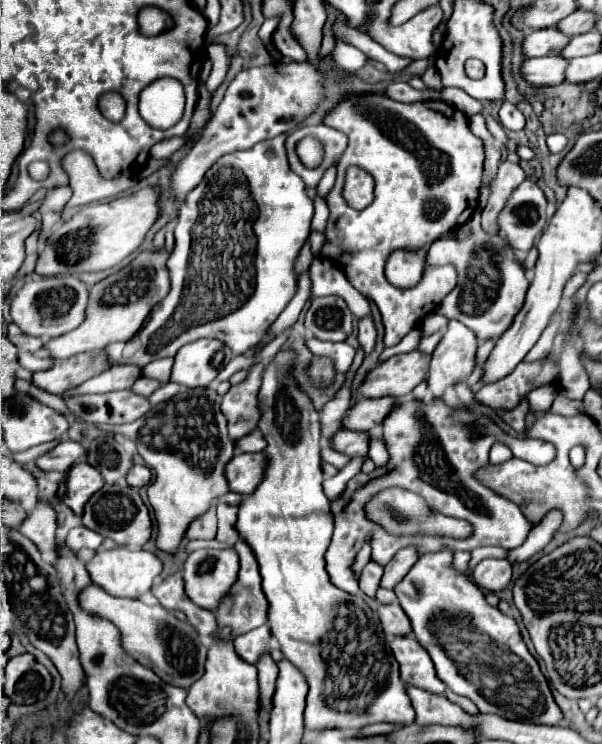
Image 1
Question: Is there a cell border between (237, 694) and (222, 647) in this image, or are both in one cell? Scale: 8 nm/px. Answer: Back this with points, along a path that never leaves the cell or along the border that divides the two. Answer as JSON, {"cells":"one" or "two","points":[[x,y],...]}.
{"cells":"one","points":[[231,675]]}

